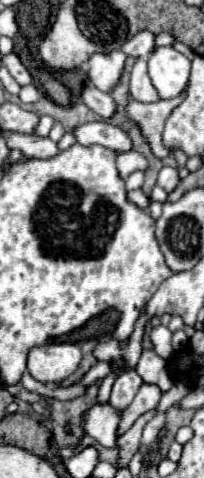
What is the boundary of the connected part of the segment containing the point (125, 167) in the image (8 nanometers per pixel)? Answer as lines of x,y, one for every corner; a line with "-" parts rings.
129,152
129,154
117,154
117,170
121,178
125,180
131,172
135,170
145,170
147,168
147,158
143,158
139,152

